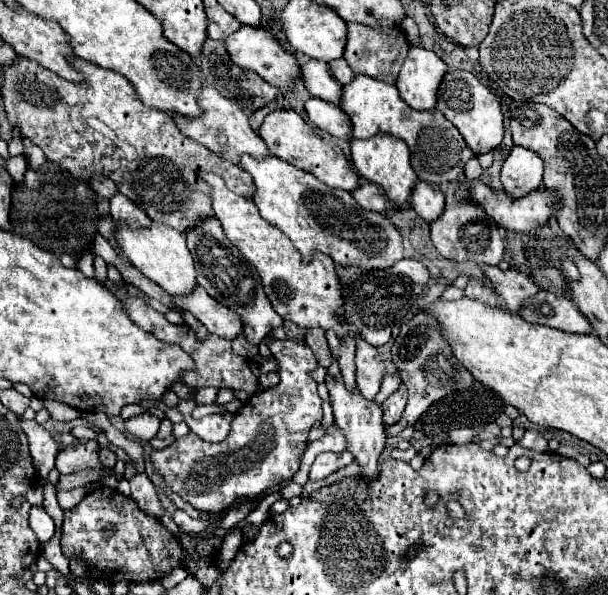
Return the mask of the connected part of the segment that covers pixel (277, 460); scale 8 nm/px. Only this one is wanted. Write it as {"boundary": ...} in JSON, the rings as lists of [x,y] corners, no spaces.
{"boundary":[[[273,339],[269,349],[279,363],[281,383],[255,393],[243,405],[225,441],[205,443],[195,433],[189,433],[183,439],[175,439],[169,447],[151,453],[151,463],[163,475],[165,485],[197,511],[227,511],[237,501],[257,499],[267,489],[291,481],[299,471],[301,457],[309,443],[309,429],[323,417],[317,383],[311,377],[317,359],[307,345],[289,339]]]}

